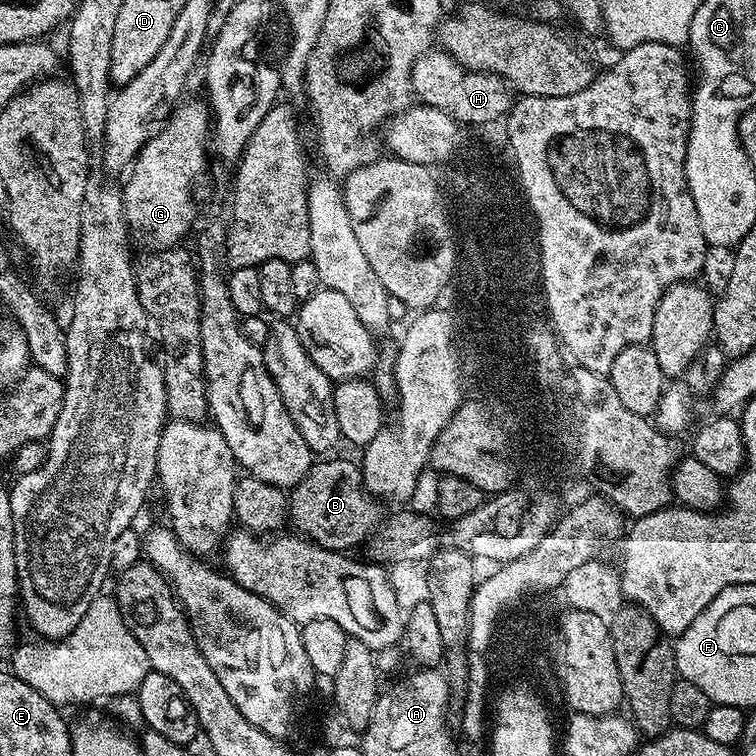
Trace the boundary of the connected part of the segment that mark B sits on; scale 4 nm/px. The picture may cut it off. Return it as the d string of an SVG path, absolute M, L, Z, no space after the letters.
M320 458L291 489L288 498L288 520L299 535L313 540L331 552L347 553L376 531L381 523L381 501L364 486L364 474L359 463L352 460Z

